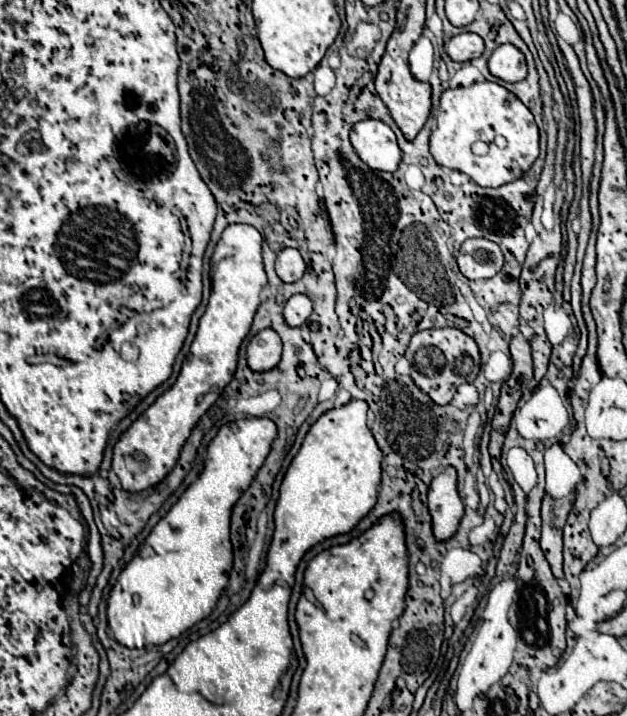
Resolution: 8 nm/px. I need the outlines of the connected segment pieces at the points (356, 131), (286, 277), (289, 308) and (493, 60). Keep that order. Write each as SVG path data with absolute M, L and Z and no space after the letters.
M366 119L358 121L350 131L350 141L360 155L360 159L378 171L396 171L402 159L402 151L396 143L394 131L378 121Z
M286 247L276 257L276 273L286 283L298 281L304 275L304 269L306 269L306 265L304 265L304 259L298 249Z
M302 293L292 295L284 307L284 317L290 327L302 325L310 317L310 313L312 313L312 299Z
M510 43L494 49L494 53L488 59L488 67L490 67L490 73L502 81L516 83L526 77L524 53Z

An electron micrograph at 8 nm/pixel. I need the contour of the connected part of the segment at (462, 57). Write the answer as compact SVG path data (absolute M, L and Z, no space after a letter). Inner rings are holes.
M460 33L460 35L454 35L444 45L444 49L452 61L462 63L462 61L472 61L472 59L480 57L484 51L484 41L476 33Z

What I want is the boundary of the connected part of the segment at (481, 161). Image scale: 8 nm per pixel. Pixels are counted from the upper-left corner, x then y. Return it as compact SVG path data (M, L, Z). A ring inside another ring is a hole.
M482 81L482 83L474 83L470 87L446 89L440 97L436 121L438 121L438 127L430 135L430 153L432 153L434 161L442 167L456 169L456 171L470 175L472 181L482 187L500 187L500 185L512 183L512 181L520 179L538 159L540 133L534 123L534 115L514 93L510 93L508 89L504 89L498 83Z

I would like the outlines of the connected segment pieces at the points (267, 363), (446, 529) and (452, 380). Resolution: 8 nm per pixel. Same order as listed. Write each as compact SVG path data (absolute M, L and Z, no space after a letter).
M262 329L256 333L246 349L248 365L254 371L268 371L278 365L282 355L282 341L274 329Z
M444 467L430 483L428 489L428 509L432 515L434 535L440 541L450 539L464 515L464 503L456 489L456 469Z
M456 327L418 331L406 349L406 359L412 363L410 375L416 385L438 405L450 403L456 389L462 383L472 383L480 371L480 353L476 341Z

